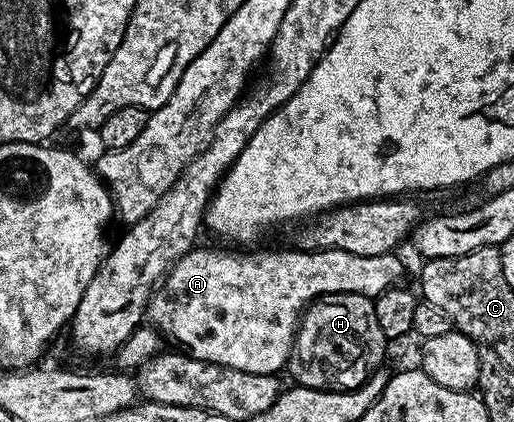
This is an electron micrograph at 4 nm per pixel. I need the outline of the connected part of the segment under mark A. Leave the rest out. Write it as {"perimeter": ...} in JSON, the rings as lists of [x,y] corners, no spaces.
{"perimeter":[[[198,246],[169,268],[149,298],[147,319],[166,340],[174,339],[182,352],[208,363],[218,363],[243,373],[277,375],[288,364],[299,320],[318,297],[368,295],[376,297],[402,282],[405,267],[396,254],[359,257],[346,251],[300,249],[265,251],[262,255],[240,255],[237,251],[212,251]]]}

